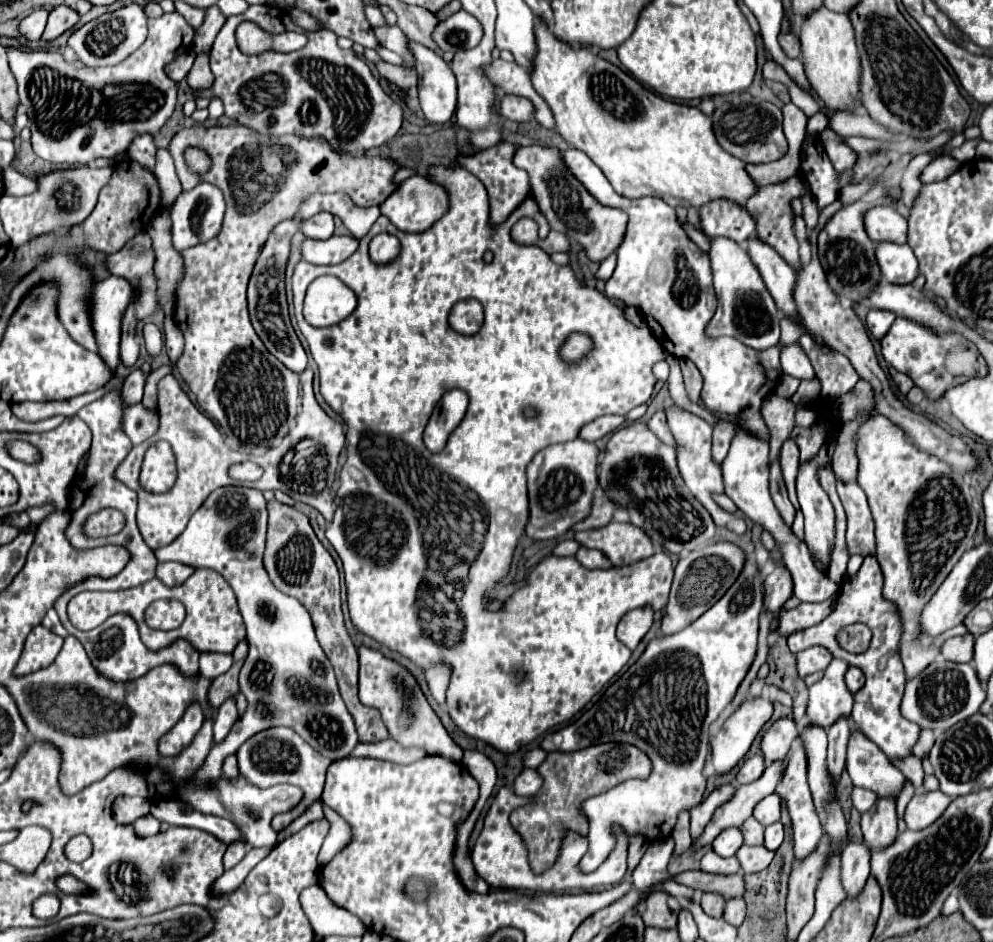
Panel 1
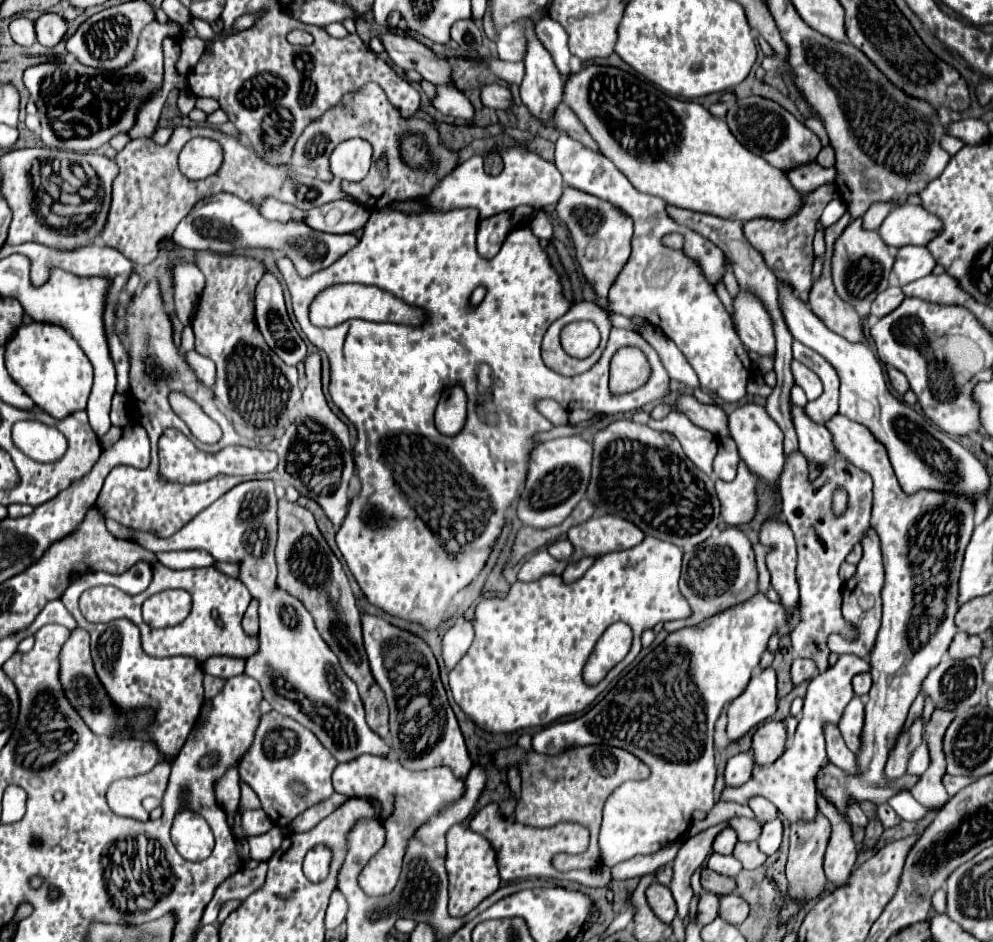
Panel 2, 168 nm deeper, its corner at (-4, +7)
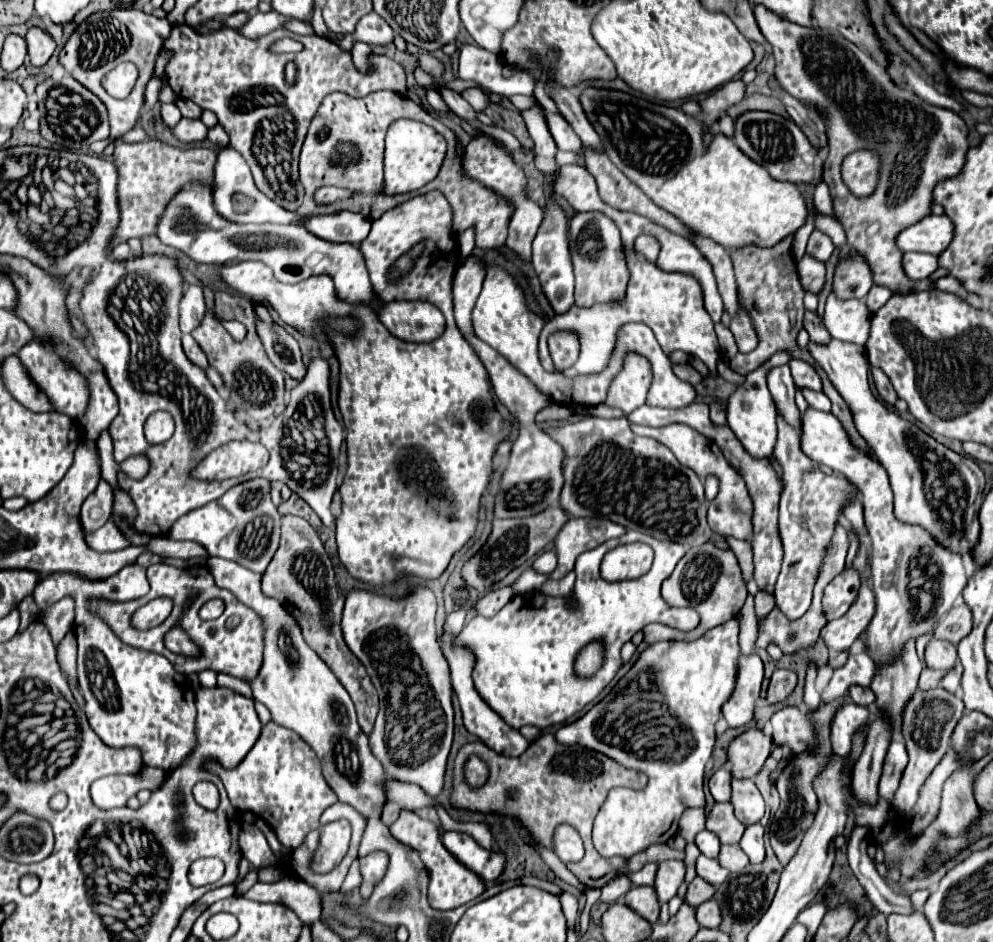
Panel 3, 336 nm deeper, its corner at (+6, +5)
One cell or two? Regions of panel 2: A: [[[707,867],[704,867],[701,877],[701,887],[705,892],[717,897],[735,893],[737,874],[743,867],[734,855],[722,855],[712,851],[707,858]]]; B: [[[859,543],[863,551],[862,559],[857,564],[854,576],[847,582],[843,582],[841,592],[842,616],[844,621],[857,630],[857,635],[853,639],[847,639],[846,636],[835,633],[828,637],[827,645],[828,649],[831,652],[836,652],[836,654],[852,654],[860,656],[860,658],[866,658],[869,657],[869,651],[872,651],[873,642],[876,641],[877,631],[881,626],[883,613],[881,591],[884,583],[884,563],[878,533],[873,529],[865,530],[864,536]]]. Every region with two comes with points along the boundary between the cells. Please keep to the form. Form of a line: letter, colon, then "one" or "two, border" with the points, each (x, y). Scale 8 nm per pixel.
A: two, border (707, 868), (721, 873), (734, 879)
B: one

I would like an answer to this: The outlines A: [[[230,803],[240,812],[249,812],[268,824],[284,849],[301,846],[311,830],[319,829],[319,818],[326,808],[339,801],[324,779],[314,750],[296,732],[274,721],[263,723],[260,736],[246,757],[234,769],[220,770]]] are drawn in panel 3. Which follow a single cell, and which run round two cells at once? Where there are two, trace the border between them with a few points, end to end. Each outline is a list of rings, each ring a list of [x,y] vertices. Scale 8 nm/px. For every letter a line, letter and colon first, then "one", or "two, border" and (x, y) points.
A: one

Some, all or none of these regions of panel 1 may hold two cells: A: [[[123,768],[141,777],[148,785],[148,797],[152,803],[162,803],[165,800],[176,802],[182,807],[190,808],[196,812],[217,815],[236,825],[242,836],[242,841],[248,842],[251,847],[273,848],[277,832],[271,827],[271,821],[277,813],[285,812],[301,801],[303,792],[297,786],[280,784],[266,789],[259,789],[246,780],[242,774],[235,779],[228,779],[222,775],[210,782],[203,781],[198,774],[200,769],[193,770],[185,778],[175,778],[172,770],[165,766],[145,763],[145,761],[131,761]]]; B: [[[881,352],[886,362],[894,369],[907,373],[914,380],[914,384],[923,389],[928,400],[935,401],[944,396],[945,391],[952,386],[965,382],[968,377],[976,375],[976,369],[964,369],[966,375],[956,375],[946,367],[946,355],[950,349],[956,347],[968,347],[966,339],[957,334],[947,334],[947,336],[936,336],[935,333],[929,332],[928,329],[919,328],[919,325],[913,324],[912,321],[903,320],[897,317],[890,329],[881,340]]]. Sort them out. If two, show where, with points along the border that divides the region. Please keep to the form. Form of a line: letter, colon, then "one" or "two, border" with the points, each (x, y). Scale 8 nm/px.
A: one
B: one

